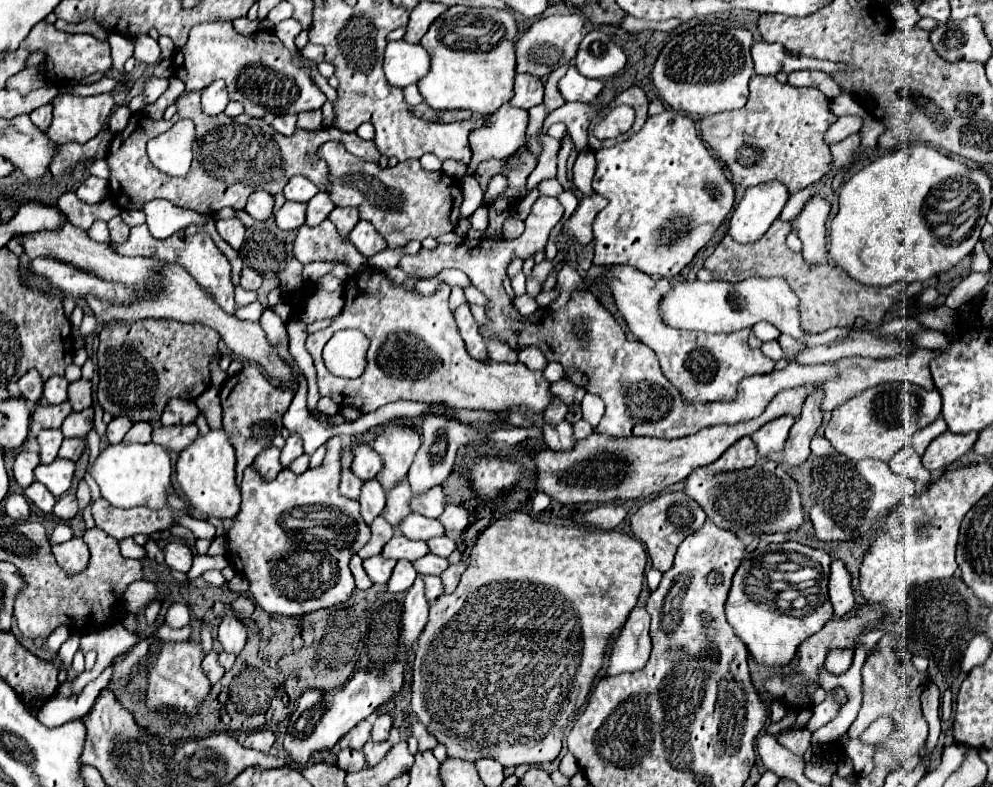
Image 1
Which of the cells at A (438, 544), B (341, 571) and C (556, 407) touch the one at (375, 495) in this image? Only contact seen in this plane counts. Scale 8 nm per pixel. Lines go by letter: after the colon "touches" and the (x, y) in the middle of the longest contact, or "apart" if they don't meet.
A: apart
B: touches (361, 514)
C: apart

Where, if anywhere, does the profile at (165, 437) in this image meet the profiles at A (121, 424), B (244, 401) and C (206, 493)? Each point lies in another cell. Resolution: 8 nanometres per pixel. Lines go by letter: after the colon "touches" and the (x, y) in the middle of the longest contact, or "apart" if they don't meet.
A: apart
B: apart
C: touches (189, 443)

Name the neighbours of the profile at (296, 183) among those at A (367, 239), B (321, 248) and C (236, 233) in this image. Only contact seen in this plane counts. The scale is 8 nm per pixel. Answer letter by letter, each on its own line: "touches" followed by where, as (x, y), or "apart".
A: apart
B: apart
C: apart

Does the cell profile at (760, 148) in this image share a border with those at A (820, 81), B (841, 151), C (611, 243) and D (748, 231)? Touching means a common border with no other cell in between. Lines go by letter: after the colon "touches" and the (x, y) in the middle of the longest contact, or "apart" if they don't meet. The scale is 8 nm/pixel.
A: touches (812, 87)
B: touches (831, 156)
C: touches (709, 147)
D: touches (772, 180)

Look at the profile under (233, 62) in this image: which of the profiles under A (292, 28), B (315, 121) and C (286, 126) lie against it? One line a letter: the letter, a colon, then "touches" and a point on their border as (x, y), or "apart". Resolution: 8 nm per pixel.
A: touches (283, 43)
B: touches (308, 110)
C: touches (281, 114)

